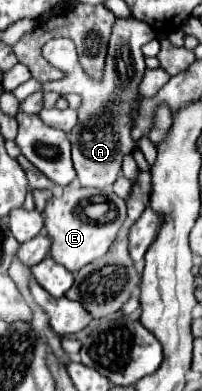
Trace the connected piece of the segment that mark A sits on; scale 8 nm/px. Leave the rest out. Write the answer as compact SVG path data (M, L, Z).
M134 17L116 19L114 35L110 37L104 75L100 81L88 75L80 75L76 47L70 39L58 37L42 47L44 59L64 73L60 81L44 83L44 91L78 93L82 97L82 105L78 107L78 121L70 131L72 161L82 187L94 187L94 189L112 187L122 171L122 159L126 155L132 155L132 151L136 149L136 141L130 135L134 127L132 111L136 109L136 101L140 99L138 85L142 83L146 71L142 45L152 39L156 39L156 33L148 23L142 23Z

